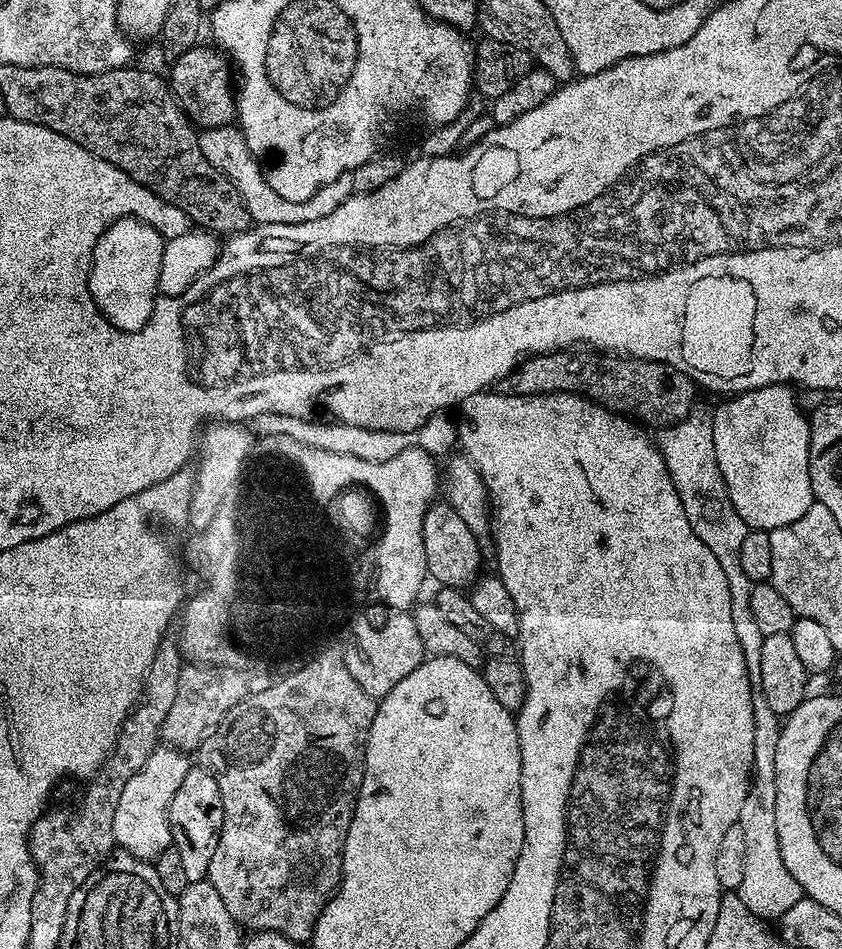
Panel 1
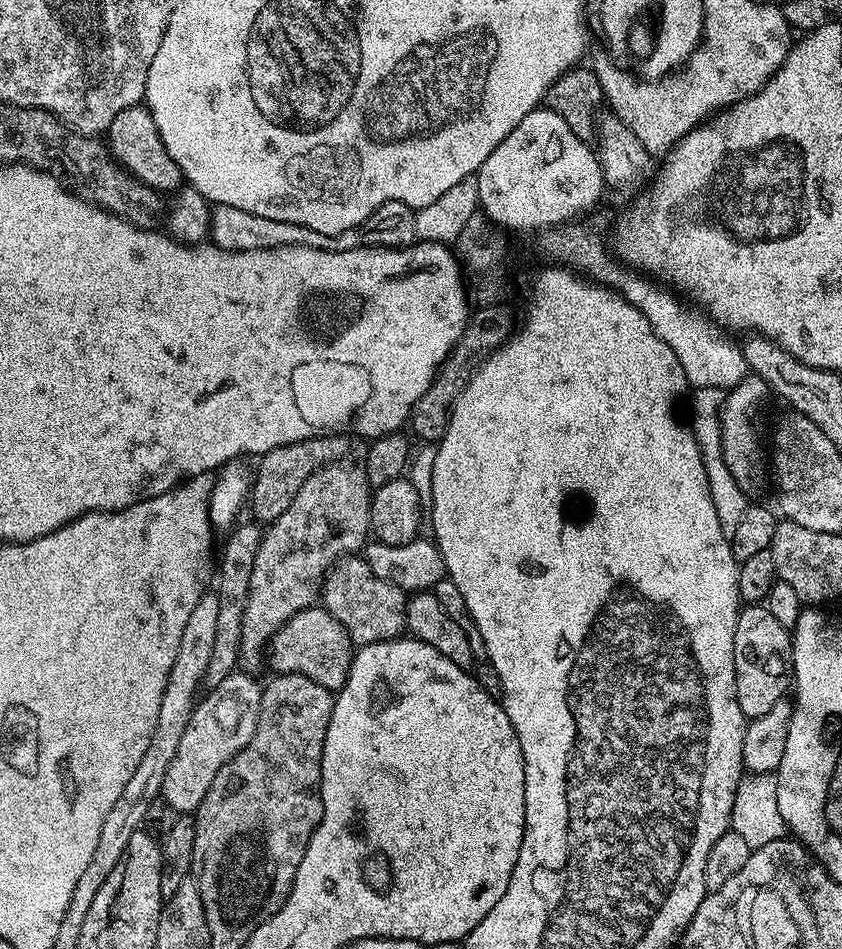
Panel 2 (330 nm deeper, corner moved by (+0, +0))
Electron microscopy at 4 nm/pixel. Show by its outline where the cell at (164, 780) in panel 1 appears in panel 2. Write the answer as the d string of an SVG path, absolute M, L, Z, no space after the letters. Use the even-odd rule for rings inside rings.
M243 670L231 672L226 678L222 678L222 682L218 682L216 688L211 689L207 693L208 697L201 699L196 707L192 709L192 717L186 726L186 734L182 734L182 742L178 742L178 754L174 754L174 762L170 762L170 770L166 770L166 778L162 782L162 800L163 803L169 804L177 814L192 814L200 807L202 798L206 798L206 794L210 790L210 786L214 786L214 778L218 778L218 770L222 770L222 766L226 766L234 759L239 752L250 742L250 738L254 738L254 730L258 726L258 718L260 717L260 693L261 685L256 685L257 677Z

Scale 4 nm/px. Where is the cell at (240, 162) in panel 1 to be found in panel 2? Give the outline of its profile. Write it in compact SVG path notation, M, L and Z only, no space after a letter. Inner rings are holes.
M225 204L215 205L211 209L212 222L210 225L211 243L222 250L231 252L245 252L246 250L262 250L263 248L277 248L287 244L305 244L311 248L325 248L331 252L354 250L361 247L362 236L357 229L342 230L337 236L318 234L309 228L294 226L290 222L274 222L274 218L262 218L259 214L249 214L246 210L237 210L234 206Z

